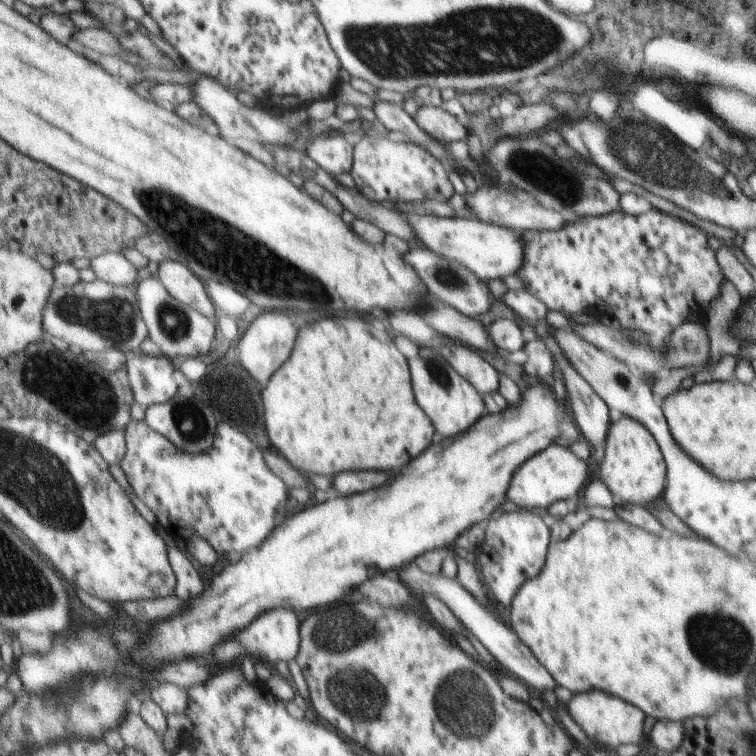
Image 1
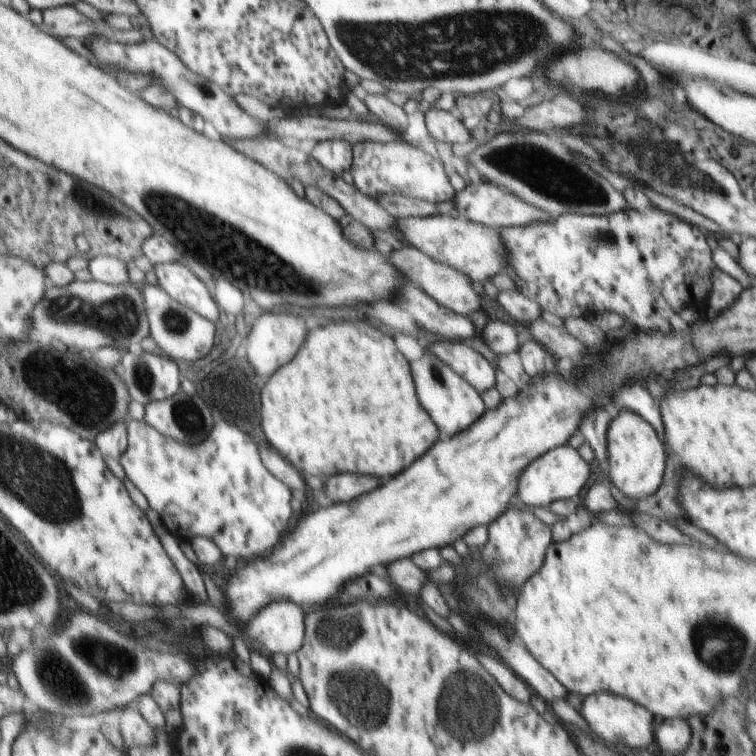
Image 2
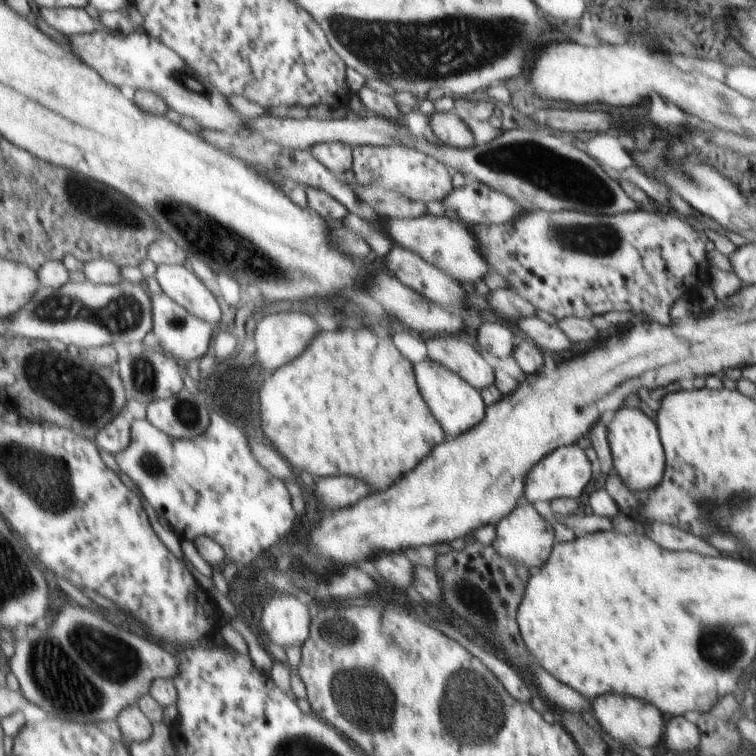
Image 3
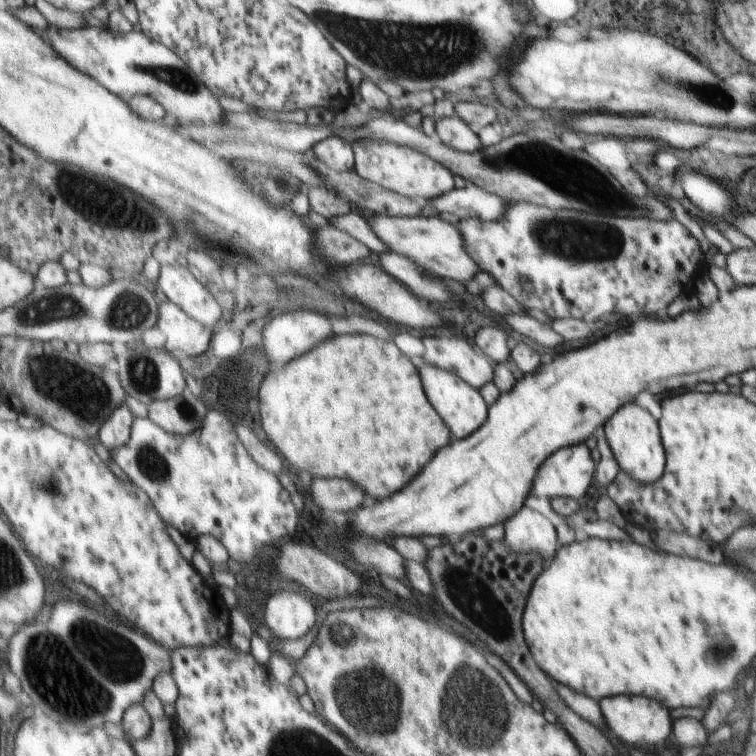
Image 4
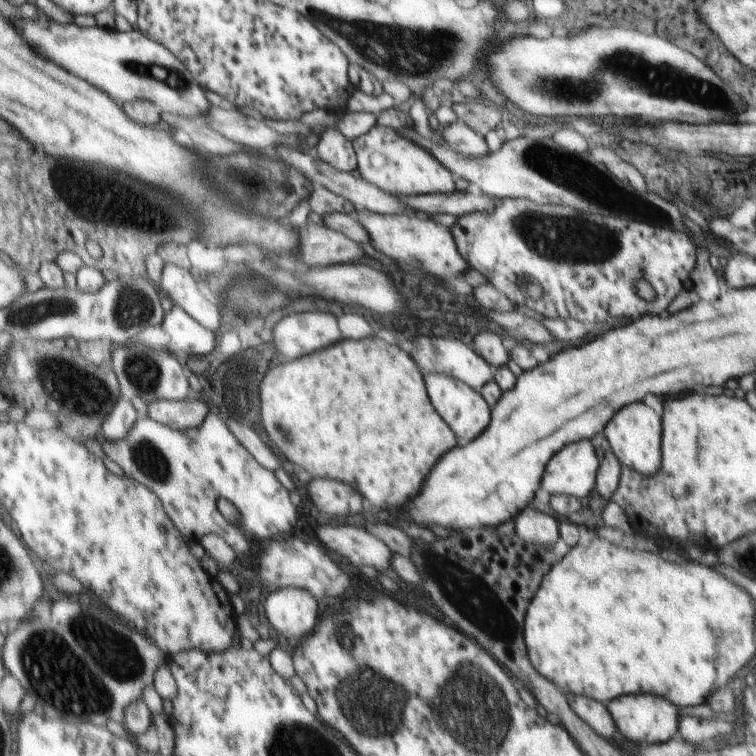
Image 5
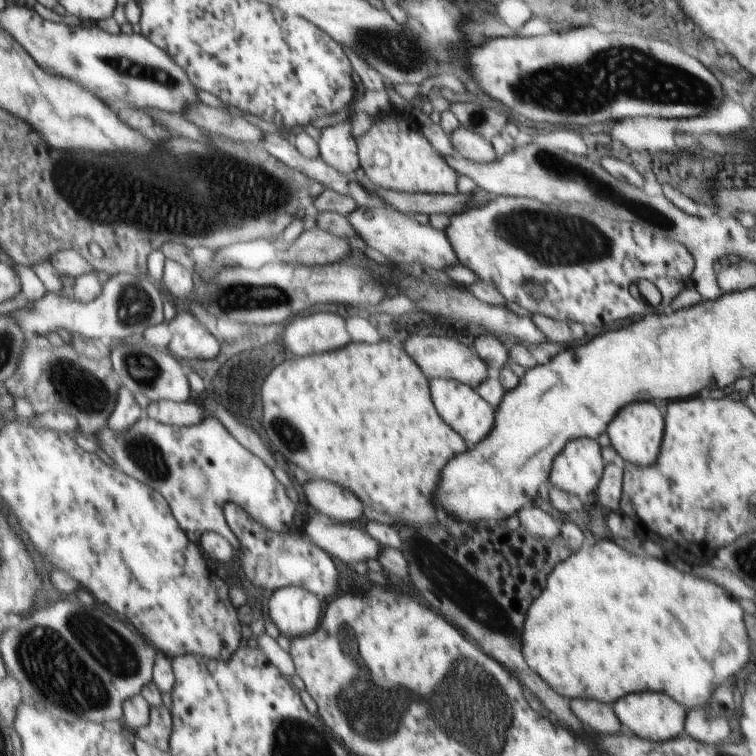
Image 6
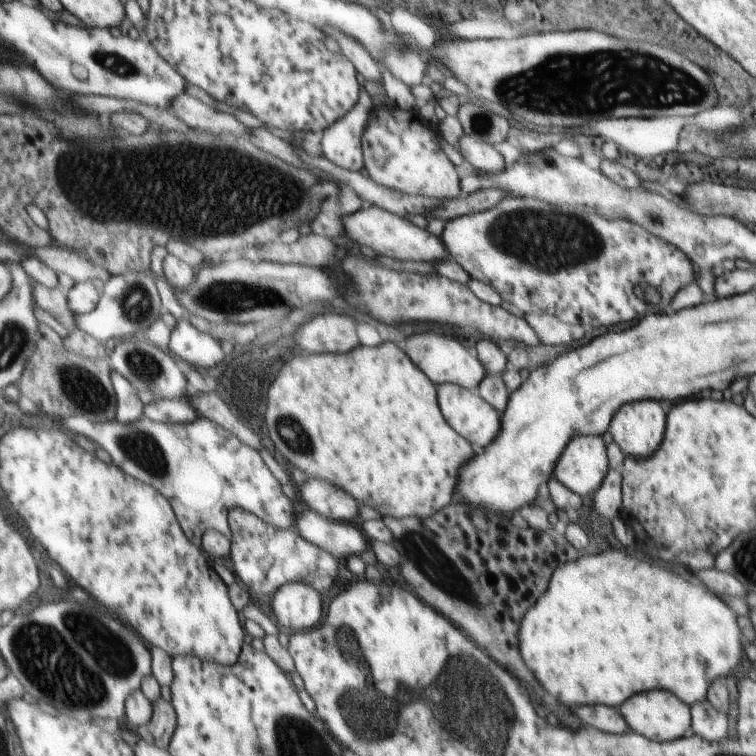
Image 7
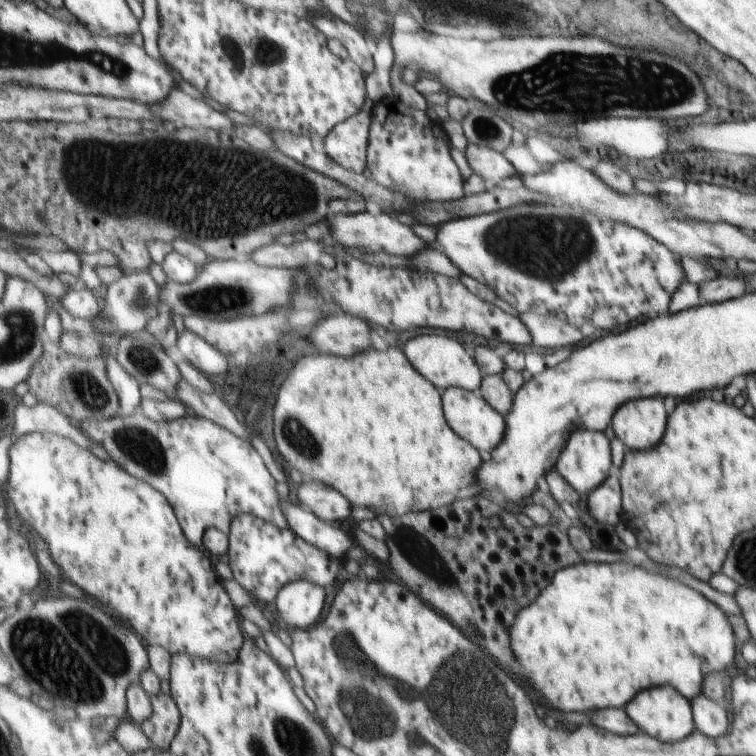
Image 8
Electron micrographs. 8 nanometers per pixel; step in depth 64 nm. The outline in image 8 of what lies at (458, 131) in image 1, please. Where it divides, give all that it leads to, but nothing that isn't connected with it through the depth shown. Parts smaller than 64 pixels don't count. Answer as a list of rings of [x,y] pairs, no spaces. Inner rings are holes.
[[[467,143],[464,156],[477,176],[483,181],[493,182],[495,186],[512,181],[517,174],[507,159],[497,151]]]

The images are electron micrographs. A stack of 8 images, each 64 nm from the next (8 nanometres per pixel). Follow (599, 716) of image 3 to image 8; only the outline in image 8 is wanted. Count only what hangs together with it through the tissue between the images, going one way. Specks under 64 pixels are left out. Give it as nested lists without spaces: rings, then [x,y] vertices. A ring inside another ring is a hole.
[[[663,685],[645,689],[641,696],[629,700],[629,708],[625,708],[627,716],[635,723],[637,729],[660,741],[672,743],[684,739],[693,730],[691,709],[685,697],[672,686]]]

